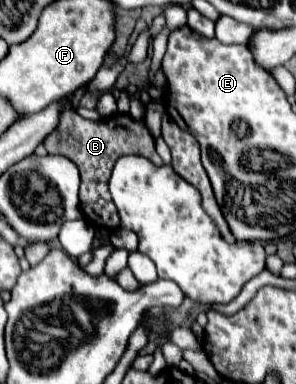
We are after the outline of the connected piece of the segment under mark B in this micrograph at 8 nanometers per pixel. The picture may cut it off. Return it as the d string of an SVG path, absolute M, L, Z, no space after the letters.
M61 112L57 130L45 138L45 148L49 154L63 154L71 162L77 164L77 168L81 172L81 210L83 210L85 220L93 228L105 226L105 228L113 230L119 224L117 208L115 208L115 204L109 196L109 188L107 188L113 164L119 156L141 154L141 156L149 158L151 162L155 162L157 166L163 164L161 156L155 150L155 138L147 130L145 120L135 120L129 114L113 114L109 118L93 122L79 114Z

